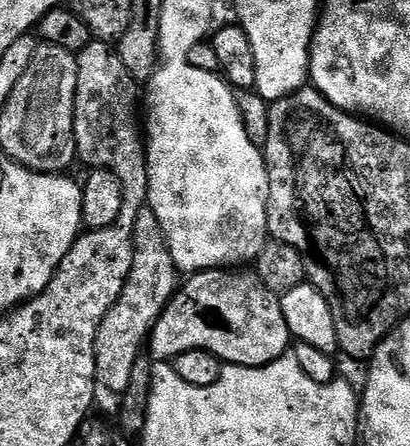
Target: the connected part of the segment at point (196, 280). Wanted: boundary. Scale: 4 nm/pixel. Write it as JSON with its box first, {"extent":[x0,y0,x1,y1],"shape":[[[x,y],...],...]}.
{"extent":[147,267,291,367],"shape":[[[233,267],[202,269],[201,272],[192,274],[188,280],[186,285],[184,282],[173,294],[169,306],[161,312],[148,335],[147,353],[150,353],[148,356],[154,362],[169,363],[173,358],[183,355],[183,351],[196,349],[211,351],[211,355],[218,357],[225,365],[246,365],[247,367],[259,367],[286,356],[291,338],[287,319],[283,319],[280,296],[272,293],[257,278],[256,272],[238,271]]]}

